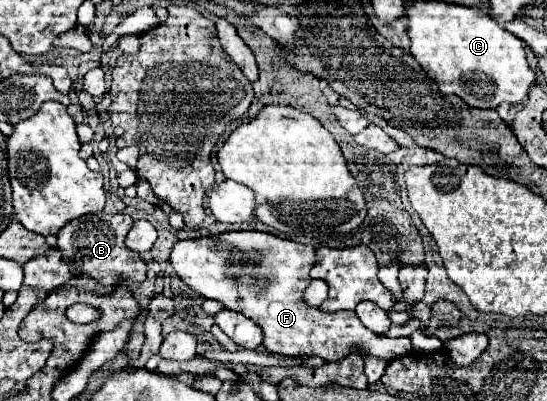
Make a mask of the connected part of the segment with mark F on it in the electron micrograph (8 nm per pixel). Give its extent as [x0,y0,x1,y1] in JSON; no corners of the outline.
[170,232,412,362]

